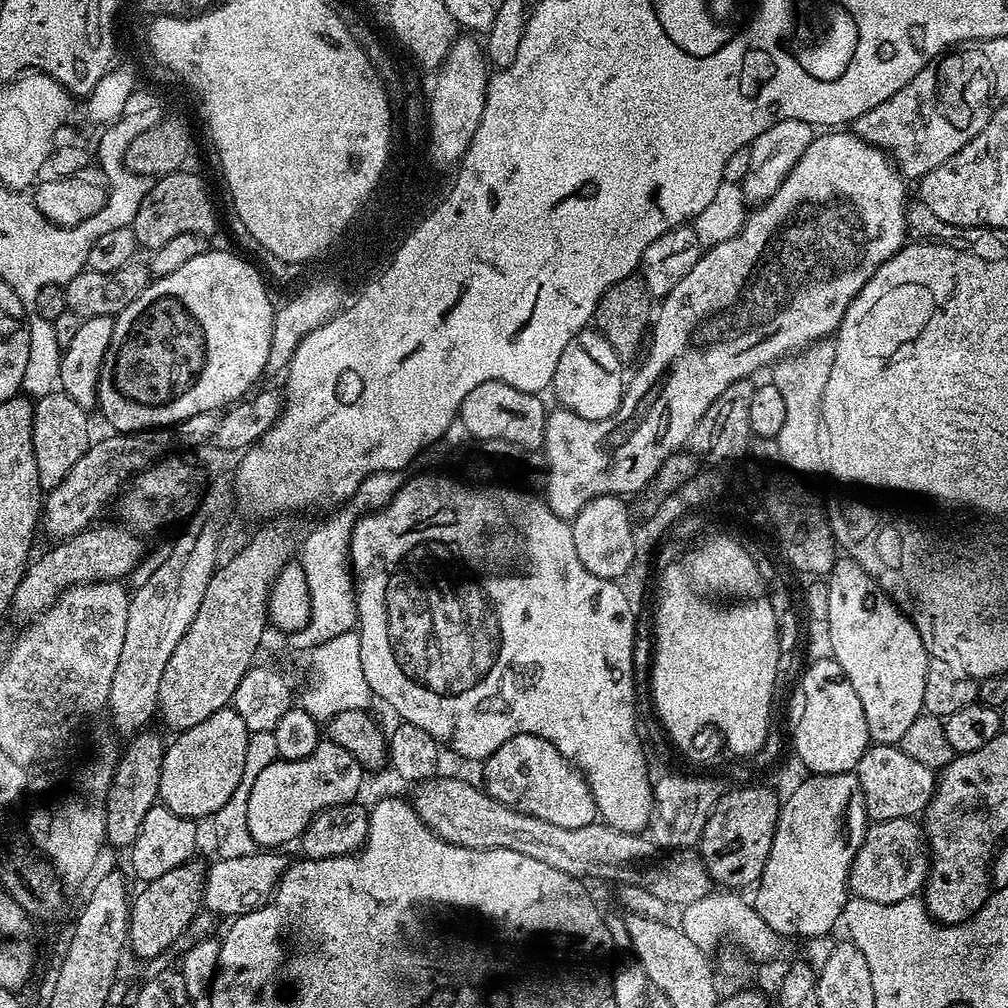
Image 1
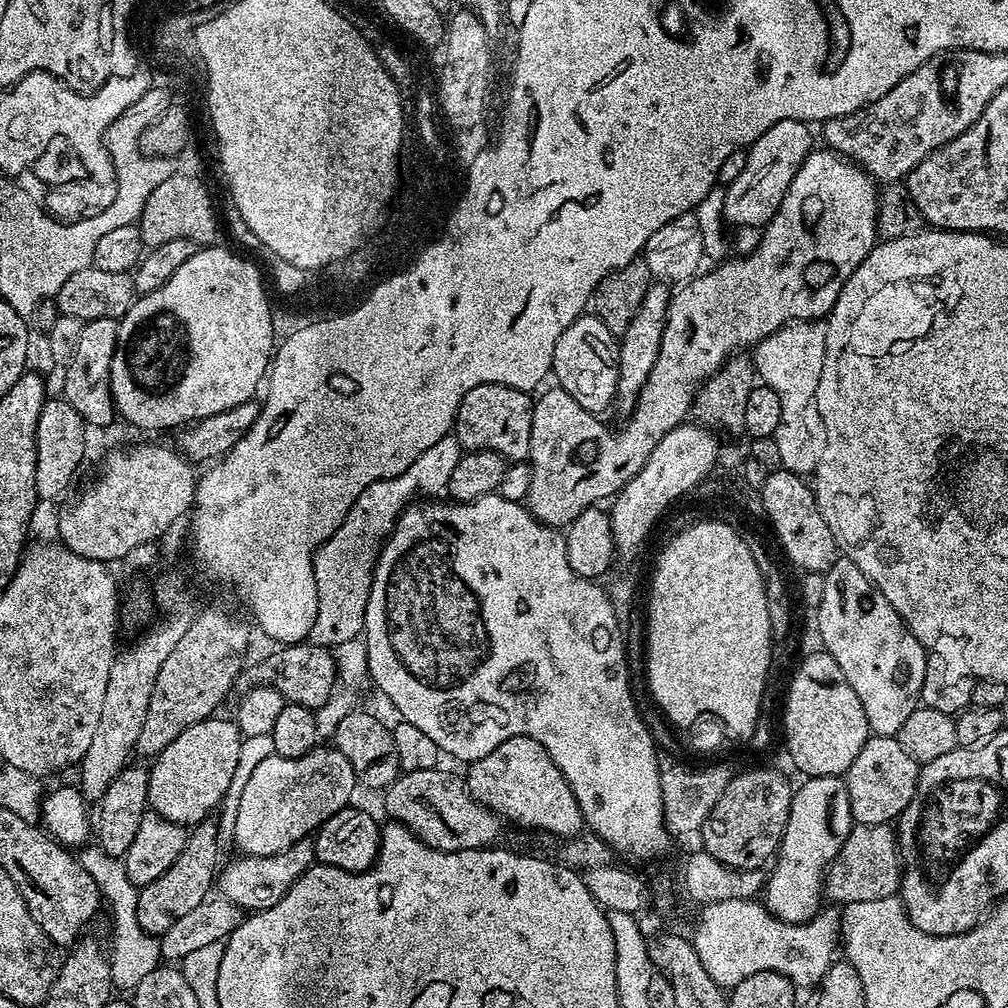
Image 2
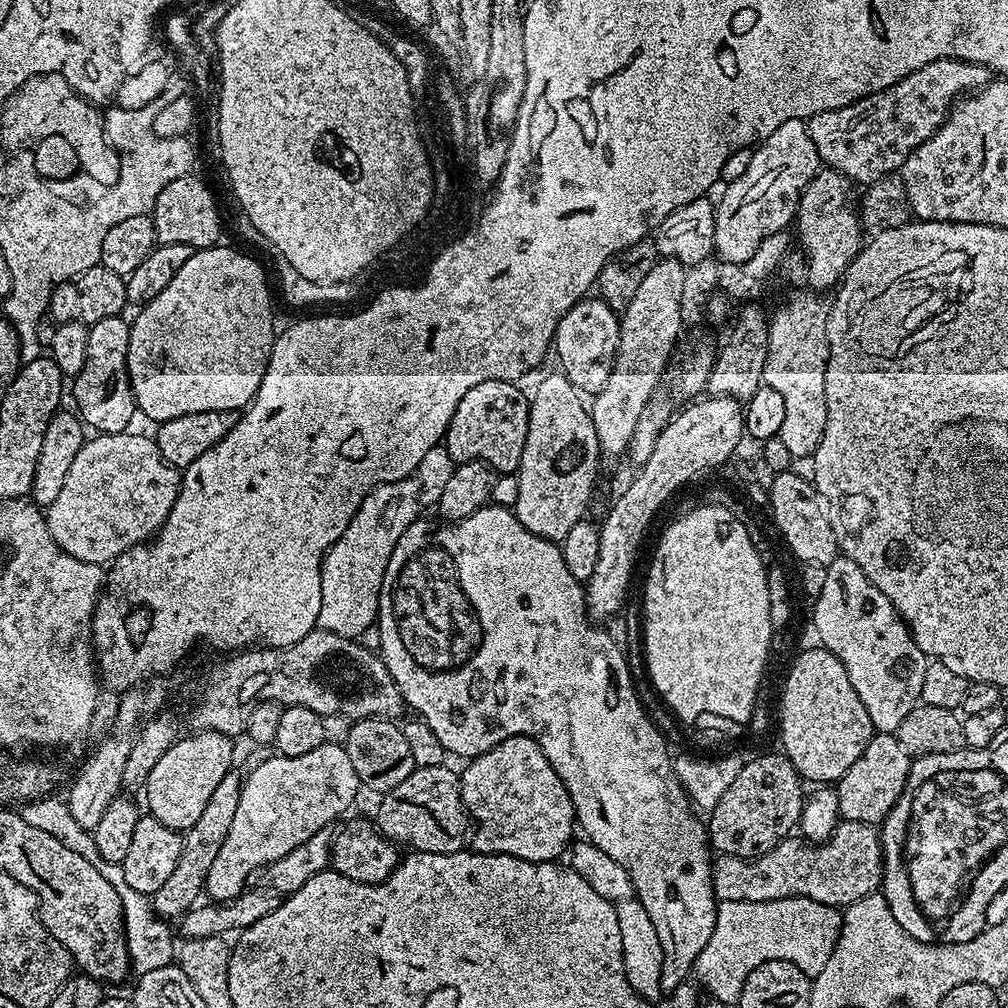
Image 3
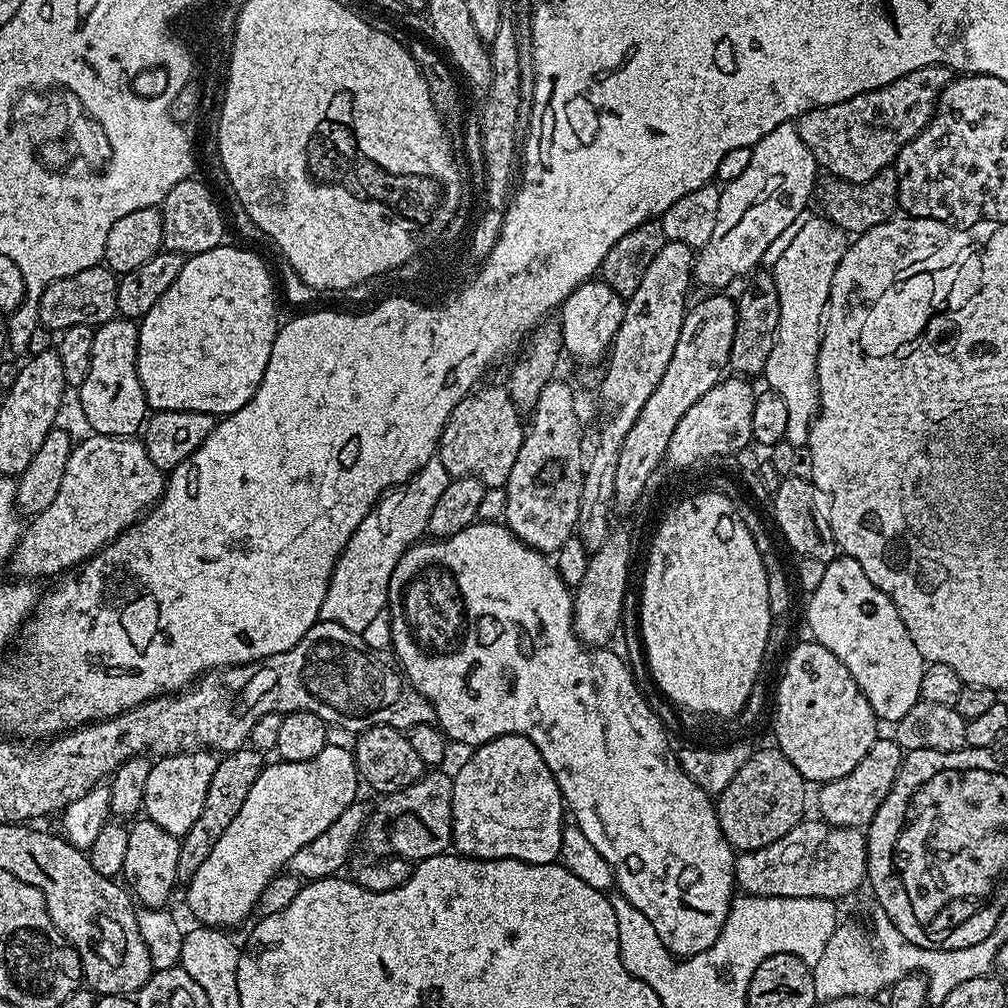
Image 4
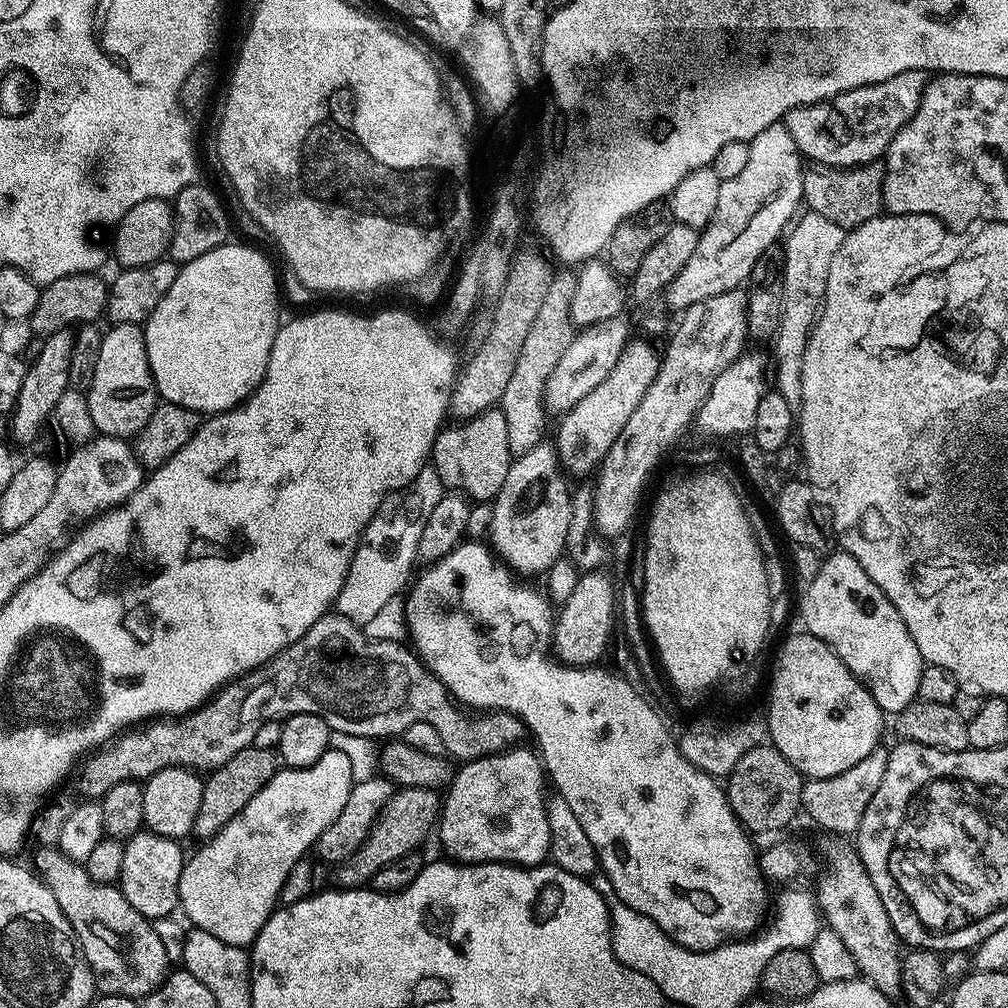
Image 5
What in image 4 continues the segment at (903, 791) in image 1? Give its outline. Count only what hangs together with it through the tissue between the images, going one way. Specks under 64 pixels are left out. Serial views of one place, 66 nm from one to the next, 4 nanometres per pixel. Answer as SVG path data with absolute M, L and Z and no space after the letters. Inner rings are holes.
M878 738L875 740L866 758L862 758L862 762L858 762L858 766L850 770L850 774L837 780L827 780L826 783L819 785L817 792L820 793L816 796L816 804L820 807L819 819L834 826L863 829L872 821L874 814L882 806L886 794L890 794L900 769L901 759L902 749L896 745L895 739Z

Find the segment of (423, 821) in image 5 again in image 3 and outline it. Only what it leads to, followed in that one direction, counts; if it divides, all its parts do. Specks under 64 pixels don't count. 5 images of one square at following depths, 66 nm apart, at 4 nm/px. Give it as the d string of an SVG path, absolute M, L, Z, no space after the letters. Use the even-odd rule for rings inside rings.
M447 763L416 767L406 782L398 782L394 790L383 793L384 801L376 808L374 824L387 840L397 846L409 844L409 849L430 854L465 851L470 840L470 817L462 802L457 769L448 767Z

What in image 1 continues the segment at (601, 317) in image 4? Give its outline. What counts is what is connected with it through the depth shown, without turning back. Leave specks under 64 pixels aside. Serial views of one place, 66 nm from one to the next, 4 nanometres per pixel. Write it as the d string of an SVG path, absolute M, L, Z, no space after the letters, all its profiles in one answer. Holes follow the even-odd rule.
M579 332L558 358L558 370L554 370L550 392L556 395L555 403L559 407L569 408L574 414L578 414L578 418L605 420L618 410L624 397L626 372L624 376L623 367L625 368L625 365L619 354L599 332Z

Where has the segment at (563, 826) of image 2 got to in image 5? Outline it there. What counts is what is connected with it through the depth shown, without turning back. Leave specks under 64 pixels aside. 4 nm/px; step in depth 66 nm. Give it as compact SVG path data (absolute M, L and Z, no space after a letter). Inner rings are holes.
M524 747L505 748L503 752L479 756L455 769L442 800L438 821L440 844L453 861L535 866L549 859L552 839L544 796L546 773L539 755L531 747Z

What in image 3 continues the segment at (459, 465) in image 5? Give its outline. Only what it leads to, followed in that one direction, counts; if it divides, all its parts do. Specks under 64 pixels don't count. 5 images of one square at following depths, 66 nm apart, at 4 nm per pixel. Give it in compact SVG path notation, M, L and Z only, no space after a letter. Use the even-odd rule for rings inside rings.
M510 380L478 382L478 386L473 386L462 402L458 402L458 410L454 410L454 418L450 418L450 426L442 441L457 465L480 460L496 474L519 472L522 450L526 450L530 403L520 387L519 383Z

